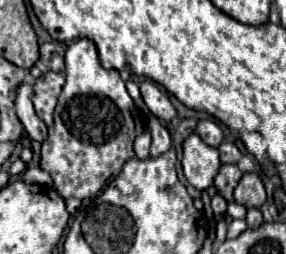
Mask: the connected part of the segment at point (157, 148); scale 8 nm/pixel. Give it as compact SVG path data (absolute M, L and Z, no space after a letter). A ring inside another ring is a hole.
M153 120L149 130L151 130L151 156L159 156L159 154L167 152L171 148L169 130L159 120Z

